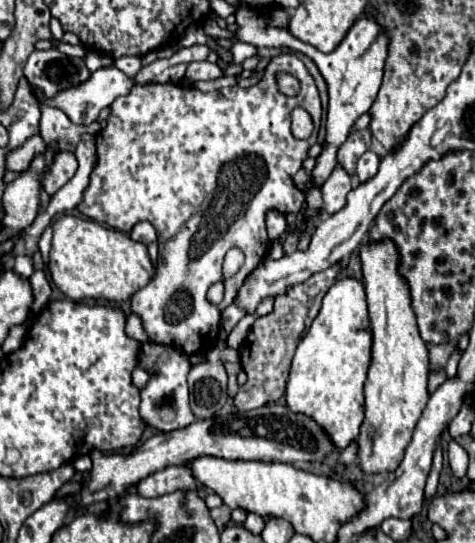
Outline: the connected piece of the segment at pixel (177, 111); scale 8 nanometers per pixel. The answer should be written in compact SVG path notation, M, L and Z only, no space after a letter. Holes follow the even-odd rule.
M283 53L279 57L273 57L271 63L267 65L265 69L265 77L249 87L249 89L243 89L239 85L235 87L225 87L221 91L211 91L211 93L201 93L199 89L195 89L193 85L181 85L181 83L147 83L147 85L133 85L131 91L123 97L117 97L113 103L111 103L111 113L107 117L107 127L103 131L97 133L97 165L91 173L91 183L89 187L85 189L85 197L83 197L83 203L79 205L79 211L83 215L87 215L89 219L93 221L99 221L99 223L105 223L117 231L127 231L131 233L131 229L141 223L141 221L149 221L155 231L157 231L157 237L159 237L159 261L157 261L157 269L155 269L155 275L153 279L141 287L133 297L131 297L131 309L133 313L137 313L141 319L143 319L143 327L145 331L149 333L149 339L151 343L169 343L171 347L177 347L179 351L185 351L187 355L195 355L197 351L207 351L215 339L217 339L217 333L219 333L219 321L221 321L221 311L233 303L239 287L243 285L245 277L267 257L267 249L269 249L269 237L267 237L267 229L265 229L265 213L269 209L277 209L281 213L299 213L301 209L301 203L305 199L305 195L295 187L293 183L293 177L295 173L303 167L303 161L309 157L309 147L317 143L317 133L319 133L319 121L321 121L321 101L319 101L319 91L315 87L315 81L313 77L309 75L309 71L305 69L303 61L295 57L295 53ZM277 73L291 73L299 79L301 83L301 89L295 97L287 97L279 91L277 87ZM301 105L303 109L309 111L309 115L313 117L313 123L315 123L315 131L309 139L305 141L299 141L291 135L291 109ZM229 249L241 249L245 253L245 263L243 267L229 279L223 279L223 257ZM221 281L225 285L225 299L219 303L219 305L213 305L207 301L207 291L213 283Z

